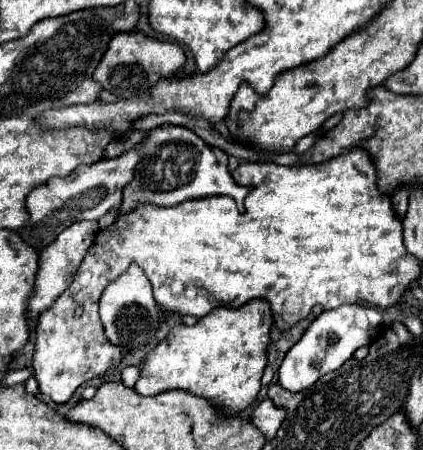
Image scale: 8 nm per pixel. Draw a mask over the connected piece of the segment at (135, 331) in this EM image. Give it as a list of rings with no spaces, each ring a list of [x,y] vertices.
[[[132,265],[126,273],[108,283],[100,297],[100,319],[104,323],[108,341],[126,347],[128,351],[144,347],[156,337],[160,327],[160,309],[152,297],[152,285],[140,267]]]

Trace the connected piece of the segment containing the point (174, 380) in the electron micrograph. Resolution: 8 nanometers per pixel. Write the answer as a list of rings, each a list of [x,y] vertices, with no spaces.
[[[262,299],[248,301],[238,309],[220,307],[200,317],[196,325],[176,325],[168,337],[150,351],[134,385],[138,395],[182,389],[220,407],[224,415],[246,411],[260,393],[260,379],[266,367],[266,345],[270,343],[272,315]]]

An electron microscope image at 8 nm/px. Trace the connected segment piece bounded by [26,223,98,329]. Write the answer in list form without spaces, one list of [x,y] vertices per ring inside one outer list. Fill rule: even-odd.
[[[74,223],[72,227],[68,227],[68,231],[64,231],[64,235],[60,235],[60,239],[56,239],[56,243],[48,245],[42,253],[40,253],[40,261],[38,261],[38,273],[36,273],[36,283],[34,283],[34,291],[28,299],[28,327],[34,329],[38,323],[38,317],[52,307],[52,303],[70,287],[76,269],[80,265],[80,261],[84,259],[88,247],[94,241],[94,235],[98,231],[98,223]]]

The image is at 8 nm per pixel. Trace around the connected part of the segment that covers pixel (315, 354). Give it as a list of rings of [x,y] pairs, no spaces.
[[[342,305],[338,309],[322,311],[306,329],[302,339],[286,353],[278,369],[278,383],[292,393],[308,389],[326,373],[342,367],[342,363],[346,363],[356,349],[374,343],[382,327],[384,327],[384,317],[378,309],[372,309],[372,307]]]

